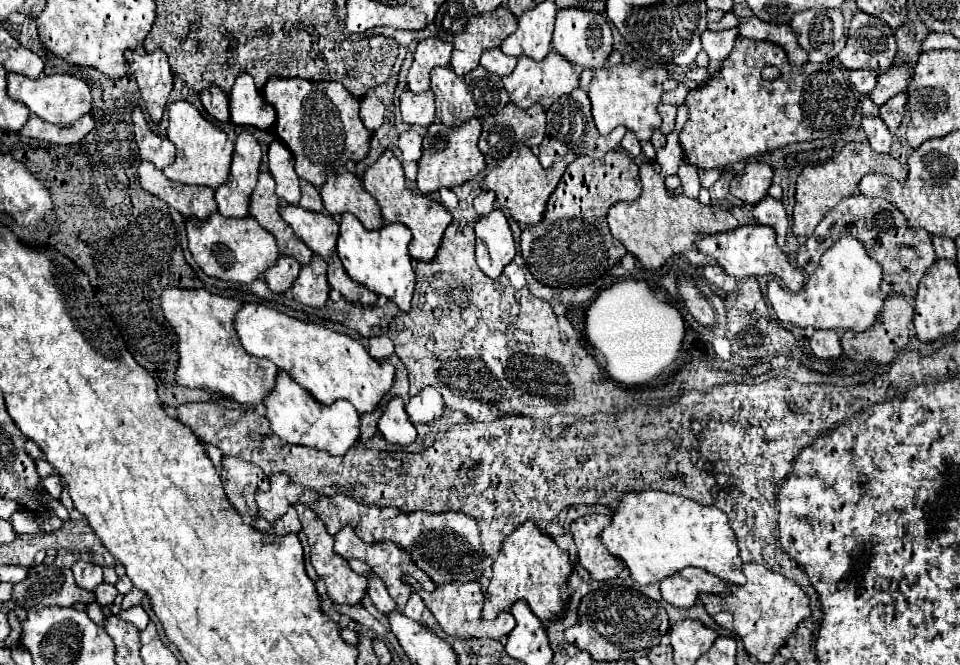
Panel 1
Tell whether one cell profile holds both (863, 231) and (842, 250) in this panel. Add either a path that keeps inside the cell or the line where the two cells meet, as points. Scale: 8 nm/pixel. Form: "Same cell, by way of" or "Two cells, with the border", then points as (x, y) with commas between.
Two cells, with the border (812, 276), (819, 266), (822, 254), (844, 236), (856, 238), (866, 249), (868, 256), (881, 264), (881, 269)

